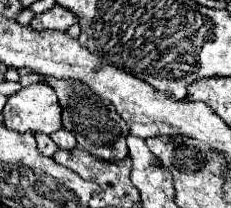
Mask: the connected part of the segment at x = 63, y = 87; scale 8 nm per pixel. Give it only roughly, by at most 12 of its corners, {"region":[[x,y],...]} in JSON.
{"region":[[43,79],[63,127],[99,159],[125,159],[129,125],[85,83]]}

